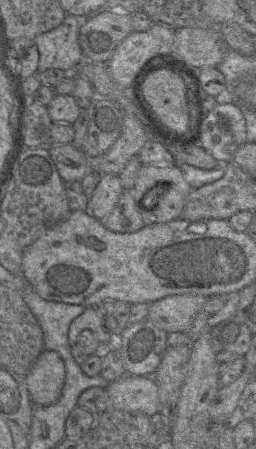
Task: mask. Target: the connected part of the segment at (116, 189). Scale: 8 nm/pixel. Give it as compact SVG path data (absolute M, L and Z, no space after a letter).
M102 174L99 183L89 197L89 212L98 220L104 220L118 203L123 191L124 188L118 175Z

